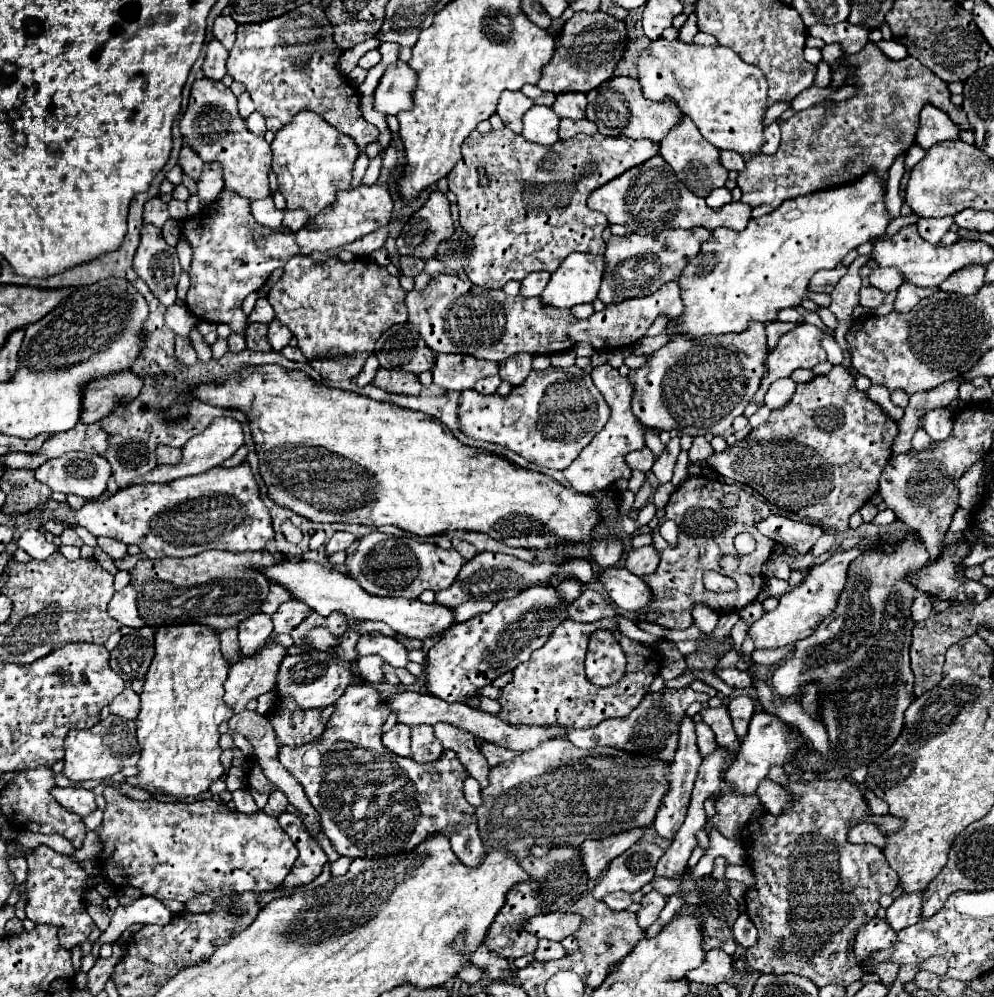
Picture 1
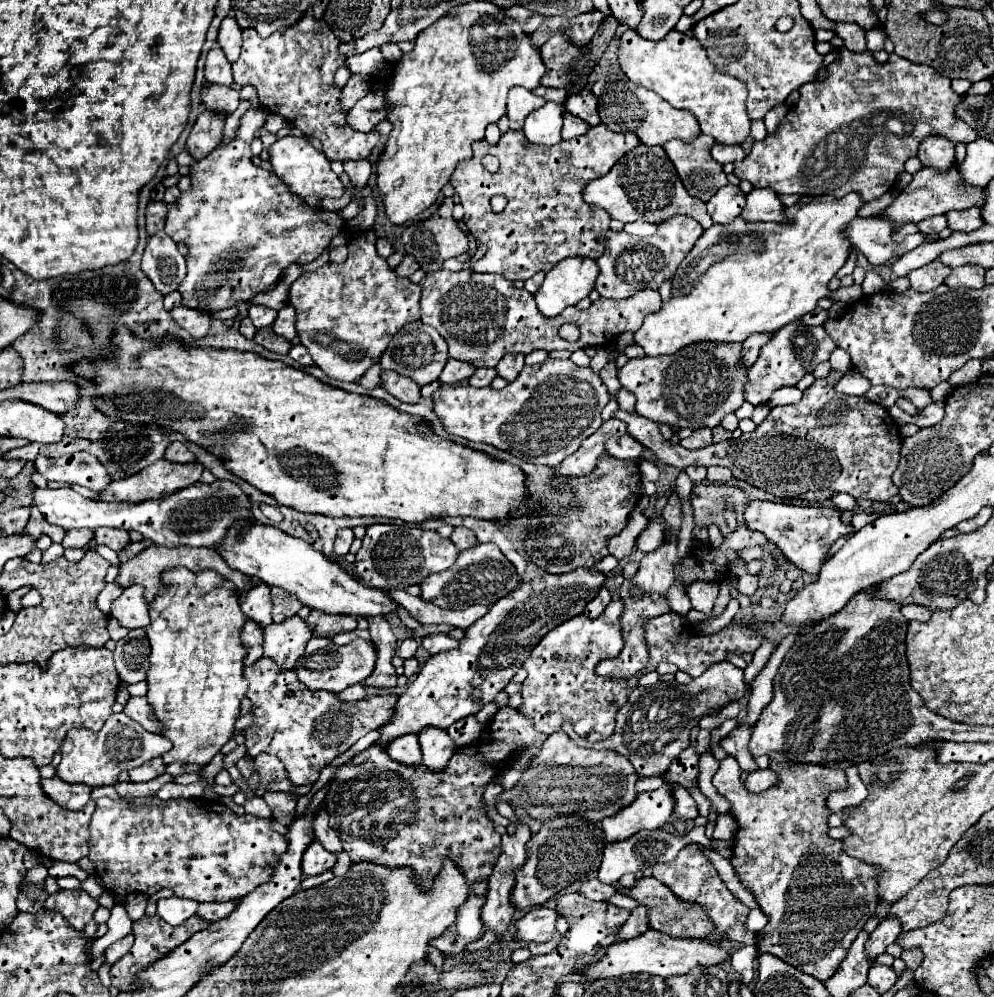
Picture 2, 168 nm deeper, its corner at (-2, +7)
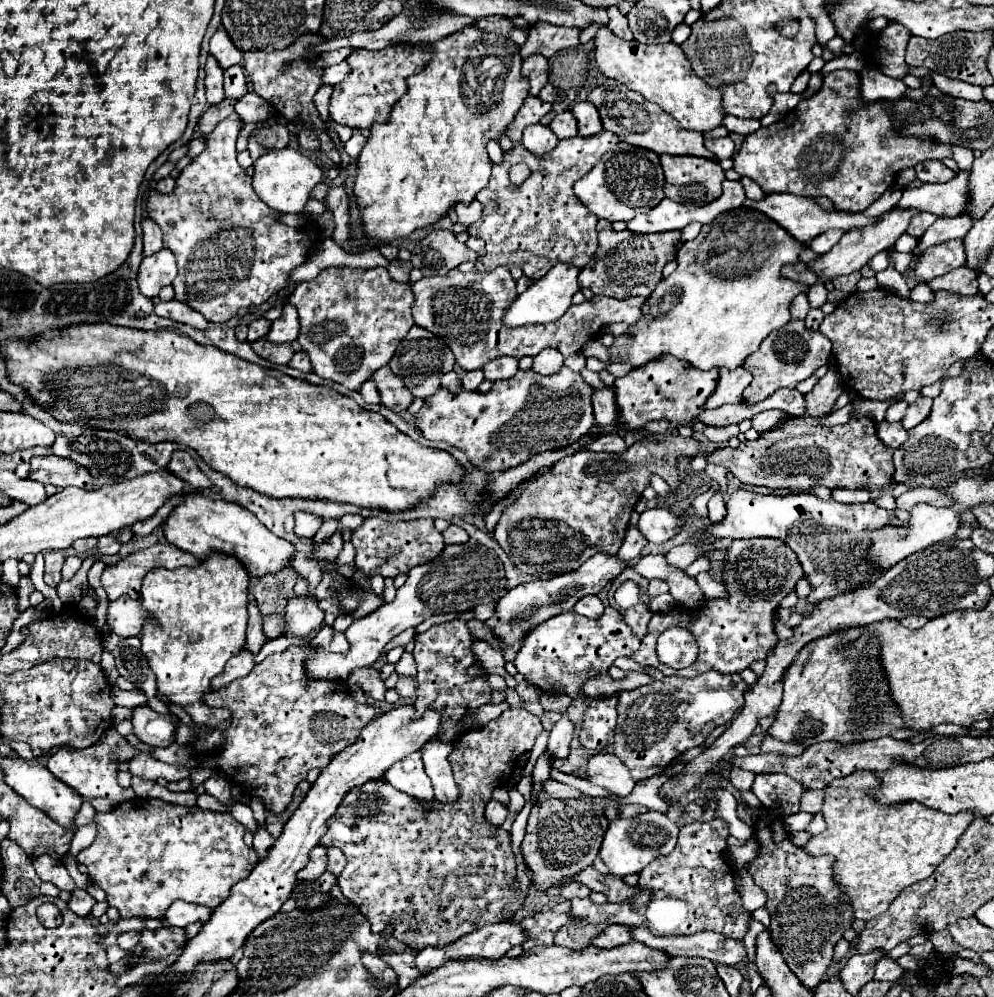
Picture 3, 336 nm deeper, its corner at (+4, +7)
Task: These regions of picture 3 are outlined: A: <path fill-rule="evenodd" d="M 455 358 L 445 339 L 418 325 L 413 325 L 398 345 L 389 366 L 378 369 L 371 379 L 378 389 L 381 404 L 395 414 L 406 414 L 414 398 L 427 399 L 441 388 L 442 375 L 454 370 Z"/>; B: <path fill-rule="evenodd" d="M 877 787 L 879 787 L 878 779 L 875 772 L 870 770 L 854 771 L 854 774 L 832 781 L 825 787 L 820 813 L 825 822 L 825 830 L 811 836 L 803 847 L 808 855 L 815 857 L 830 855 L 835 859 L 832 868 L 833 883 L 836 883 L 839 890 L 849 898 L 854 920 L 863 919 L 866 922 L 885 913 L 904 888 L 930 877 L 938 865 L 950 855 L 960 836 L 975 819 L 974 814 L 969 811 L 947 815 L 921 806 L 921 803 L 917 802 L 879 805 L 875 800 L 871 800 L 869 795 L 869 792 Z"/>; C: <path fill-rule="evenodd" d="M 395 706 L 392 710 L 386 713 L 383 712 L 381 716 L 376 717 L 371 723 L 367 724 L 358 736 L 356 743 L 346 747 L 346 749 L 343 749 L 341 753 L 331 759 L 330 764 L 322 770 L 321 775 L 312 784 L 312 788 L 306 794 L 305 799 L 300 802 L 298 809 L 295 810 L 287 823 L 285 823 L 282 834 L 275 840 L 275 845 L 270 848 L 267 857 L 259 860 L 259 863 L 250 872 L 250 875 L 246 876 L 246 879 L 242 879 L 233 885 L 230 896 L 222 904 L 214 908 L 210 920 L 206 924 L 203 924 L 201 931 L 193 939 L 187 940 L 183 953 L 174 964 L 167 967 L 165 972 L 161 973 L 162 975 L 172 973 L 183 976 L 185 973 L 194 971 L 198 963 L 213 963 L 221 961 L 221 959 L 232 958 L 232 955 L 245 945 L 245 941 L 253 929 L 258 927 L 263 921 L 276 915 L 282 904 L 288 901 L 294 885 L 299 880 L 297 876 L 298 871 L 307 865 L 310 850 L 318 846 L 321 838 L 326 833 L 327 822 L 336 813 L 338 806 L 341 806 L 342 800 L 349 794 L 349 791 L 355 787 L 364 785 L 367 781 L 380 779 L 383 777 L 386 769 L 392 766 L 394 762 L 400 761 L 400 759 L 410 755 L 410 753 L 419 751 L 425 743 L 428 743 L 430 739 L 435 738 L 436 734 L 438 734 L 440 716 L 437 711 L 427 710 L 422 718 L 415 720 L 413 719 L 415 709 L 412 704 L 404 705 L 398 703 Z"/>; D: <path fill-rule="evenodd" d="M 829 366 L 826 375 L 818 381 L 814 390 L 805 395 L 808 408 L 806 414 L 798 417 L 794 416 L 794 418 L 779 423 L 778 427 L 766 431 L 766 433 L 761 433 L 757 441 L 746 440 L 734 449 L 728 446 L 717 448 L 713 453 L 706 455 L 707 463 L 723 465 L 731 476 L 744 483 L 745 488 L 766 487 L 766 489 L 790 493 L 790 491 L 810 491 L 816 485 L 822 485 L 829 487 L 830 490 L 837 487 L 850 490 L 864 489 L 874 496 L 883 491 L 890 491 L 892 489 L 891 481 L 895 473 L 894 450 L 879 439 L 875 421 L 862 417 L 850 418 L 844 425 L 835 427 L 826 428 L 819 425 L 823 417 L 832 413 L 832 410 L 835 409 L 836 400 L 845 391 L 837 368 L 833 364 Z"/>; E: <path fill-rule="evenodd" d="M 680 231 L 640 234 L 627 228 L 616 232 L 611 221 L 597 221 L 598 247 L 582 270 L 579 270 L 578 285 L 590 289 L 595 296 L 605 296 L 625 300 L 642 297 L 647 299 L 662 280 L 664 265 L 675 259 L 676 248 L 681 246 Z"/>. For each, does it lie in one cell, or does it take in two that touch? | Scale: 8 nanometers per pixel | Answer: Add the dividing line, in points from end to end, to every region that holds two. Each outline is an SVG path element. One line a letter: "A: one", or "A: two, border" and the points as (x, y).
A: two, border (389, 366), (402, 382), (415, 397)
B: one
C: one
D: one
E: one

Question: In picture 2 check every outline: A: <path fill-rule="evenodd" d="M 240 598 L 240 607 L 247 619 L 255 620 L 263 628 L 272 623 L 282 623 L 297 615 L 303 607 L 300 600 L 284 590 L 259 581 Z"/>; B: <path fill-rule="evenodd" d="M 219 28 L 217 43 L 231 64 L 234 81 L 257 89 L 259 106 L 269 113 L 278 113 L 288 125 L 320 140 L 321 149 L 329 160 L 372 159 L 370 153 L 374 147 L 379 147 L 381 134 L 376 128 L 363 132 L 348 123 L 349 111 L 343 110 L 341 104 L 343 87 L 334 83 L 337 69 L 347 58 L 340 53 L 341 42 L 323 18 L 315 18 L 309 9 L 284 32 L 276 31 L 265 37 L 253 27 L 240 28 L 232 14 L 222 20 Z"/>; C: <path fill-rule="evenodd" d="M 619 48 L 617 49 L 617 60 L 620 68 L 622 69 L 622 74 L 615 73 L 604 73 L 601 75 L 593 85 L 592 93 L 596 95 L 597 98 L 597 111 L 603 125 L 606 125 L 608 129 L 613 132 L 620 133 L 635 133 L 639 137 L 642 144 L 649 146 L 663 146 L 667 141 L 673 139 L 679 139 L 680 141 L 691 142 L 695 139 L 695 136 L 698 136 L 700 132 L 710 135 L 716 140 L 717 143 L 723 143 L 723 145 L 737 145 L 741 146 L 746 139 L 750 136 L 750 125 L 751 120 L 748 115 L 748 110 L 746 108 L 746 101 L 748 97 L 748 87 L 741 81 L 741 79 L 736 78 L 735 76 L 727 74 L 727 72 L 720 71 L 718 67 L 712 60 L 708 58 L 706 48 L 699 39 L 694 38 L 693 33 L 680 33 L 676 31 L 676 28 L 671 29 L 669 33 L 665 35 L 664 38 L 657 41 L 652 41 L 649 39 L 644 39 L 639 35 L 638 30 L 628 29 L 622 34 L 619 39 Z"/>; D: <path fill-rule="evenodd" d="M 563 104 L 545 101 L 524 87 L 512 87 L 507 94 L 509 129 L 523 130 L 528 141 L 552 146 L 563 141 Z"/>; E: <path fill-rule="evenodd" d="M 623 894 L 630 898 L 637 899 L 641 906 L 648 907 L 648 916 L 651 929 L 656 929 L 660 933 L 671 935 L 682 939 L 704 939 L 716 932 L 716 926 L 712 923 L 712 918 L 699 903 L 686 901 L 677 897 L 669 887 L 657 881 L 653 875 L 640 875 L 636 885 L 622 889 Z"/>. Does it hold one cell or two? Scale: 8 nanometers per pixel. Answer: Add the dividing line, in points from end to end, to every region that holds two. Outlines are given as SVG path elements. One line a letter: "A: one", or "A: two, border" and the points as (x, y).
A: two, border (271, 587), (272, 605), (270, 617), (273, 622)
B: two, border (241, 28), (242, 43), (240, 52), (237, 58), (230, 63)
C: two, border (623, 73), (633, 82), (657, 93), (675, 108), (687, 110), (695, 118), (701, 131)
D: two, border (547, 102), (534, 109), (525, 118), (522, 125), (523, 129)
E: one

